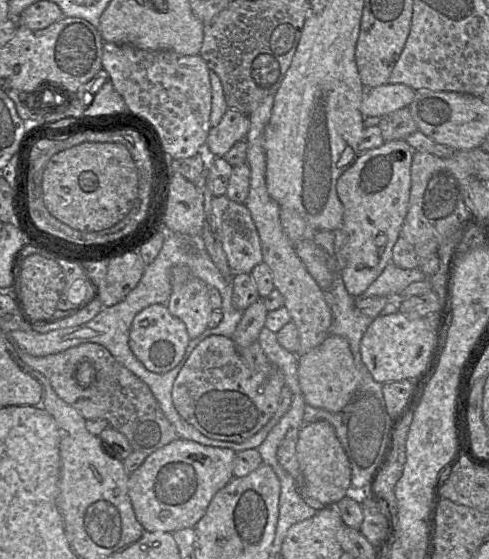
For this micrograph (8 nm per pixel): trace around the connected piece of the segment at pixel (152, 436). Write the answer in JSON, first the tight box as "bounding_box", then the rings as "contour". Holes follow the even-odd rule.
{"bounding_box":[16,343,180,455],"contour":[[[82,343],[67,350],[46,356],[32,356],[16,346],[24,363],[43,374],[64,402],[75,408],[85,420],[105,420],[109,427],[122,433],[133,451],[150,455],[180,438],[168,421],[150,388],[131,371],[121,365],[102,345]],[[88,361],[96,369],[96,379],[88,388],[81,388],[74,379],[78,363]]]}

